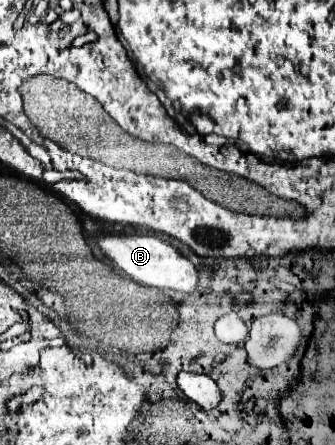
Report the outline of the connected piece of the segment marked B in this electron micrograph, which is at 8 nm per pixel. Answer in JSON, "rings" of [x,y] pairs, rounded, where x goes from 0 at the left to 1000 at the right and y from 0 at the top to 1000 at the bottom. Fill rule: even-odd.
{"rings":[[[310,528],[293,537],[293,551],[334,582],[334,591],[406,636],[466,649],[519,649],[555,663],[579,658],[591,645],[585,600],[525,555],[460,528]]]}

